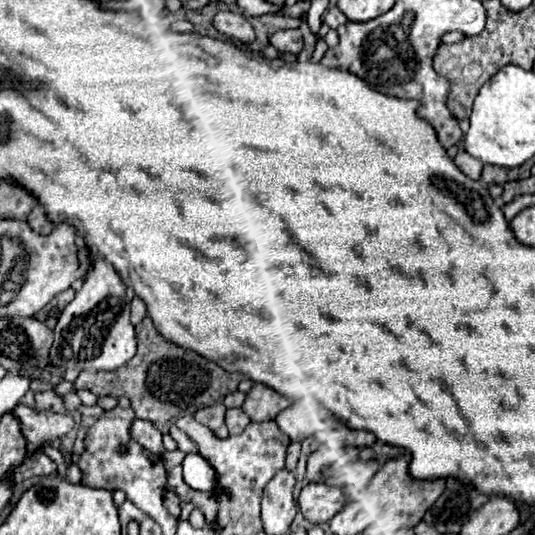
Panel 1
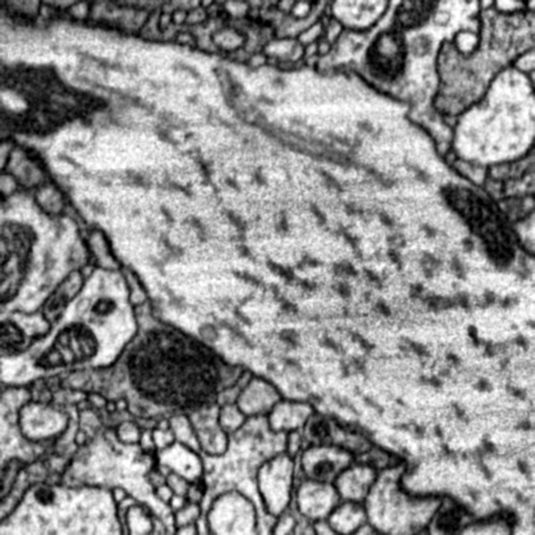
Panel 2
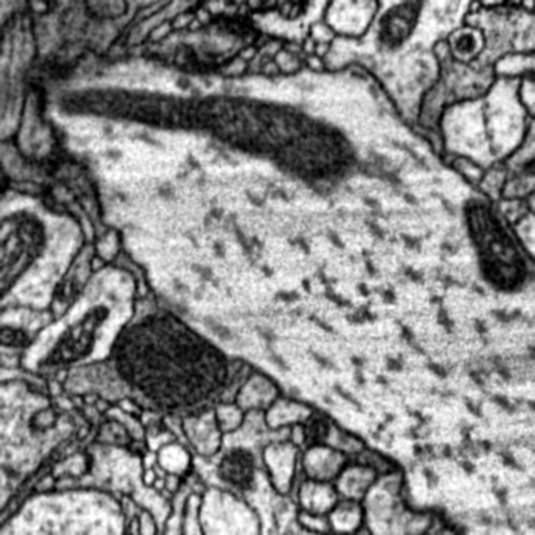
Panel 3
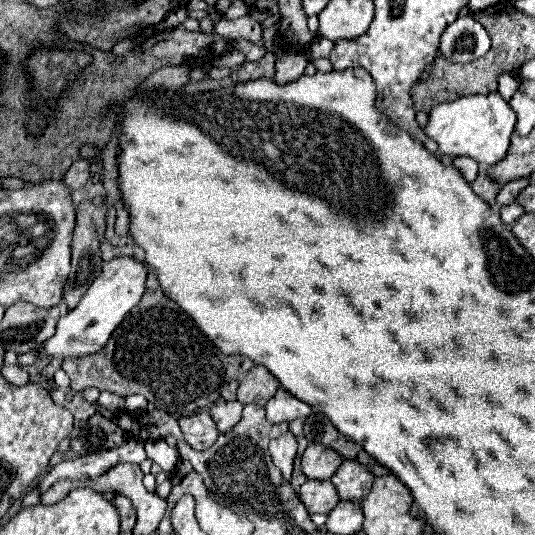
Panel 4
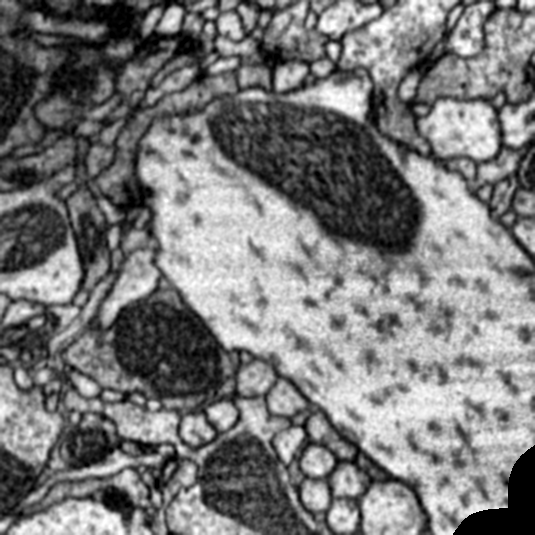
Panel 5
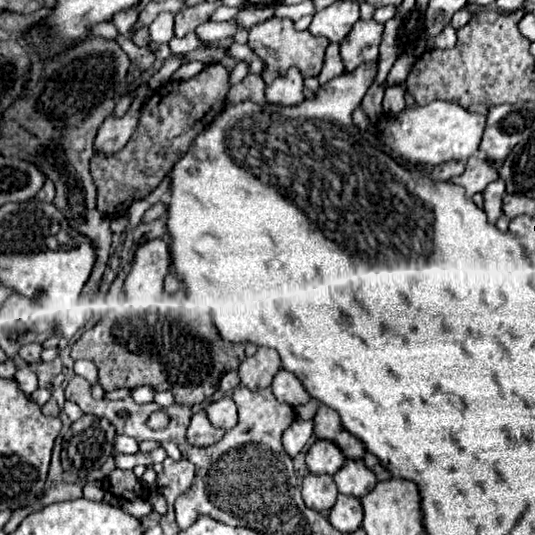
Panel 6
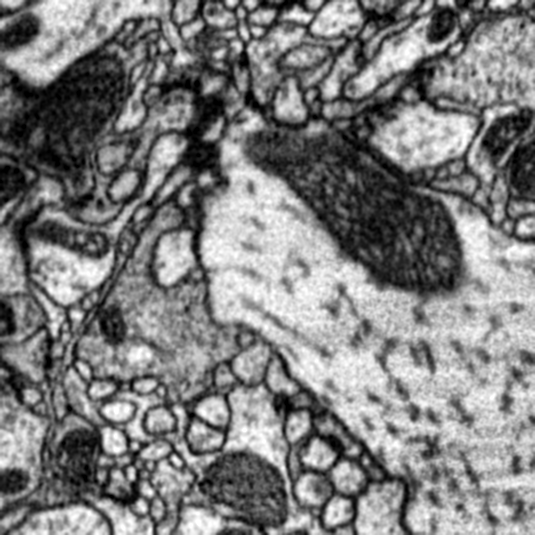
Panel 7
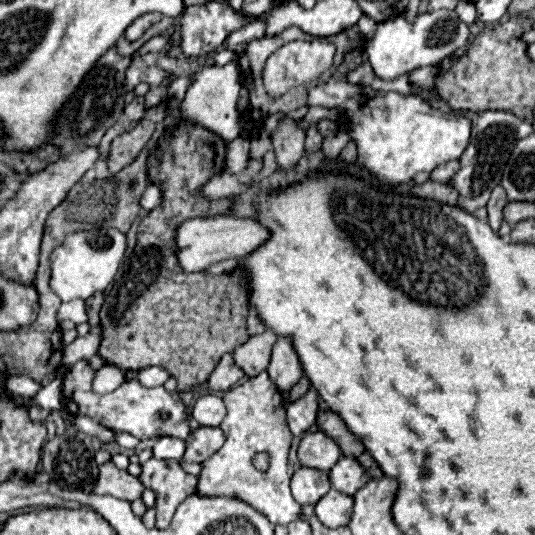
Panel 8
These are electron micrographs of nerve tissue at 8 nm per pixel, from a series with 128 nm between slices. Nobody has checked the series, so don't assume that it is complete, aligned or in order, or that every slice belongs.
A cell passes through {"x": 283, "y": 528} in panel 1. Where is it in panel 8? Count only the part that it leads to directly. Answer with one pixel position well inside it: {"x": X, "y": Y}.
{"x": 301, "y": 415}

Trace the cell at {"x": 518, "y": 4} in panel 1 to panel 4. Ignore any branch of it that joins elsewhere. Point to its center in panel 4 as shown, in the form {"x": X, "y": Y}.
{"x": 482, "y": 0}

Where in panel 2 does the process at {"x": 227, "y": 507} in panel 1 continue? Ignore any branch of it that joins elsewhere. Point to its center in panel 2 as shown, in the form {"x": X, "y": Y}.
{"x": 236, "y": 470}

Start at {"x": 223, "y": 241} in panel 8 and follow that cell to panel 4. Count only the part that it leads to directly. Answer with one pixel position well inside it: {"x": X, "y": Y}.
{"x": 122, "y": 284}

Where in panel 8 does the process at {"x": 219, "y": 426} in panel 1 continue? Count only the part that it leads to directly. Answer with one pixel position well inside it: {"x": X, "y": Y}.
{"x": 208, "y": 441}

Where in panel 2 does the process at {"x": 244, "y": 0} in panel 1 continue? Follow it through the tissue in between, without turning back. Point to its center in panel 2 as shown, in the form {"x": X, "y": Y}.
{"x": 236, "y": 9}

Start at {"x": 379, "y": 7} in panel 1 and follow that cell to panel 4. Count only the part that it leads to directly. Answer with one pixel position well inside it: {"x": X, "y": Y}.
{"x": 345, "y": 18}

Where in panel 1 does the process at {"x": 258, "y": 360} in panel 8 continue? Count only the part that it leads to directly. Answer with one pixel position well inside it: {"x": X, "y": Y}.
{"x": 262, "y": 404}

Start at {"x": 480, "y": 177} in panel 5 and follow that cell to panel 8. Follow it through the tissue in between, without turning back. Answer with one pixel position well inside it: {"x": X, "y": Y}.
{"x": 439, "y": 193}

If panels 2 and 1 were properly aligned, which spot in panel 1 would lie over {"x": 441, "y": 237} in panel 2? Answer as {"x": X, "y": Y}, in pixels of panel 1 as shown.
{"x": 439, "y": 234}

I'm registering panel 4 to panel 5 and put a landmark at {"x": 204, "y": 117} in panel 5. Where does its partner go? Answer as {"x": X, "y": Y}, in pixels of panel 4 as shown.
{"x": 204, "y": 117}

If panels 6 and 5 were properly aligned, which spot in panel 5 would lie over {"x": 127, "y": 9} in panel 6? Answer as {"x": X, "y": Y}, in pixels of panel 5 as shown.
{"x": 133, "y": 9}

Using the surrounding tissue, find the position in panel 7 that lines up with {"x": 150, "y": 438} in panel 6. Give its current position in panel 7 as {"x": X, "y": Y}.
{"x": 144, "y": 438}

